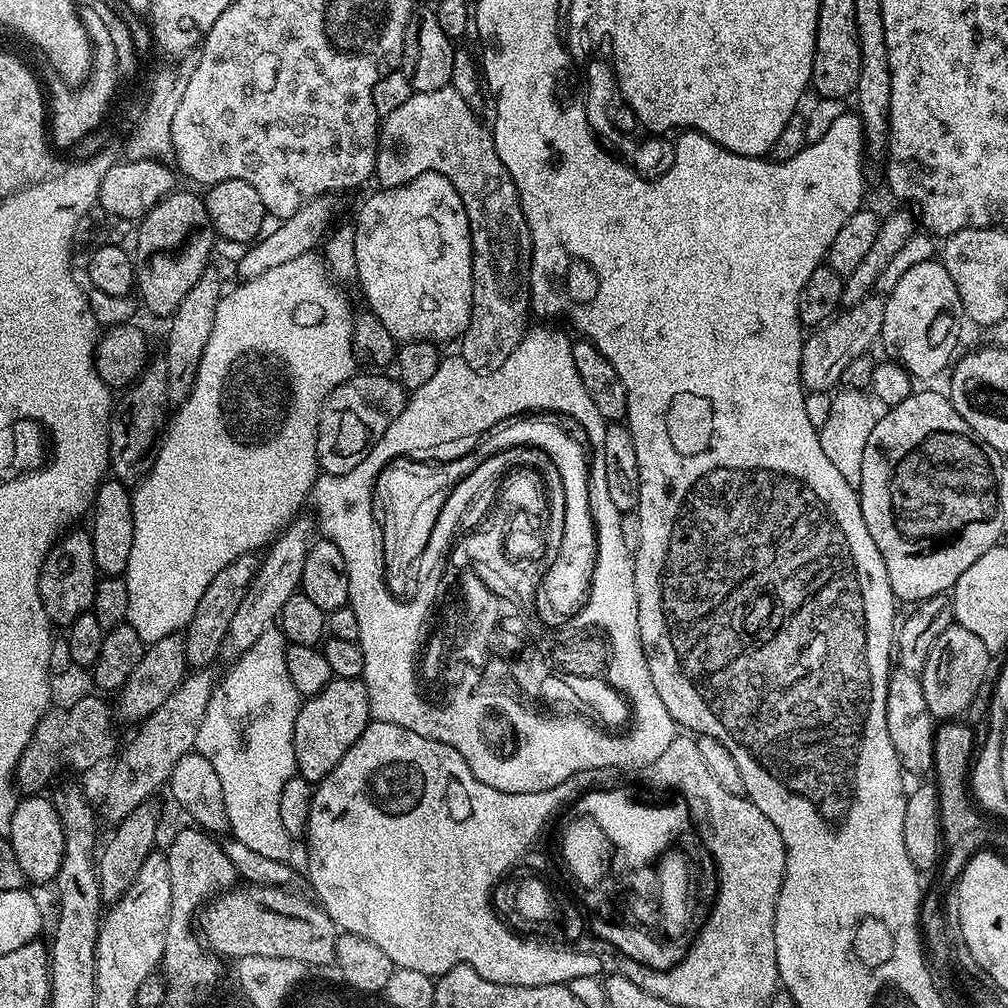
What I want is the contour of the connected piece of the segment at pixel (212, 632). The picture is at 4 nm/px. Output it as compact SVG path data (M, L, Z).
M245 554L234 558L218 574L214 574L210 586L206 586L206 594L198 598L198 610L194 610L192 621L188 623L184 637L184 659L193 669L209 667L220 655L222 638L226 638L226 630L230 622L234 619L234 613L238 611L238 606L242 603L242 598L246 598L246 590L250 582L256 577L258 560L255 555Z

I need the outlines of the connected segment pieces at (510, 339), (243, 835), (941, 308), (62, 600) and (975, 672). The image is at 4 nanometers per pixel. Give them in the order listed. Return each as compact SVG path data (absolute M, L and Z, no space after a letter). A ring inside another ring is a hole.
M454 87L439 88L429 92L413 92L394 114L383 117L380 140L376 143L376 171L374 180L381 189L397 188L408 184L418 174L437 172L442 174L458 190L462 206L466 206L466 218L470 222L472 239L472 317L468 329L459 337L458 354L475 372L492 372L500 368L510 354L524 341L529 331L528 316L532 291L530 290L530 266L532 265L532 231L522 214L520 192L514 186L498 150L494 150L492 133L480 125L477 113L464 101Z
M265 632L260 635L258 642L254 642L254 646L250 650L246 650L246 654L229 668L232 669L222 676L222 679L212 690L212 697L206 706L206 714L202 718L202 726L198 726L195 751L210 758L210 763L214 766L214 774L218 774L218 782L222 782L222 794L226 798L226 814L231 835L238 842L250 846L250 850L254 850L254 854L263 854L266 858L287 861L288 855L292 852L294 837L286 834L286 826L282 826L282 817L278 814L278 798L282 798L282 786L286 786L286 782L291 776L297 775L292 739L294 738L294 722L298 718L302 697L298 690L294 690L294 682L290 682L290 674L286 674L286 668L272 668L272 648L268 648L268 635Z
M933 258L918 262L918 266L910 266L910 270L906 270L887 293L880 336L892 347L891 355L903 364L909 376L917 381L928 380L944 367L949 367L952 351L960 340L963 316L964 307L958 298L954 278L950 278L939 259Z
M87 531L61 535L42 562L40 597L48 619L56 626L67 626L89 611L94 602L98 569L94 562L94 546Z
M954 622L946 630L942 630L942 634L938 634L934 646L930 646L924 671L919 673L922 690L926 694L926 706L933 717L948 722L965 715L970 702L974 700L974 694L978 693L989 655L982 638L978 638L978 634L966 630L961 624Z

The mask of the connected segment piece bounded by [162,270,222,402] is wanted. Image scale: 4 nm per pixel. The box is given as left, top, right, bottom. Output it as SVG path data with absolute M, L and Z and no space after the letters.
M204 271L202 278L194 282L194 287L188 291L186 298L182 298L182 302L178 302L178 310L170 317L172 325L168 328L168 341L164 344L162 355L168 375L168 398L172 402L185 400L192 392L206 342L210 342L210 330L214 330L214 314L218 310L222 289L219 274L212 271Z

